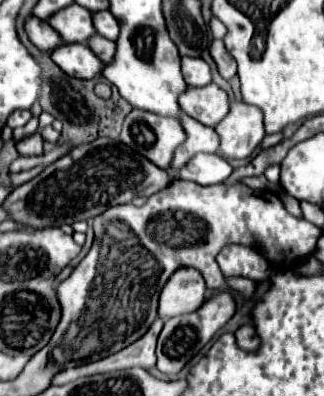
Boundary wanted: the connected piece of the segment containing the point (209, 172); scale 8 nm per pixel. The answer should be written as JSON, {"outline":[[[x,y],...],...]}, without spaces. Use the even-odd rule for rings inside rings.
{"outline":[[[199,153],[185,167],[181,167],[177,175],[187,181],[211,185],[211,183],[223,183],[231,175],[231,171],[233,167],[223,157]]]}

